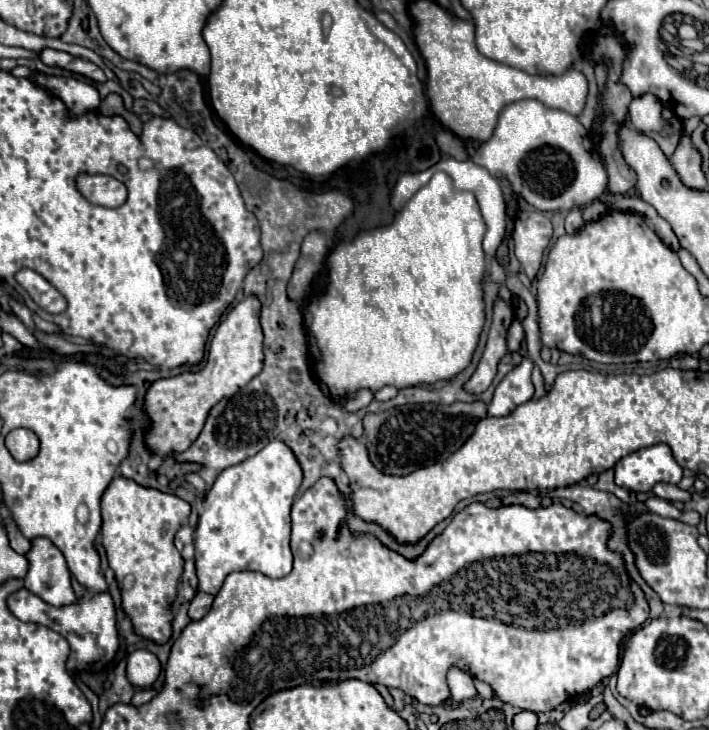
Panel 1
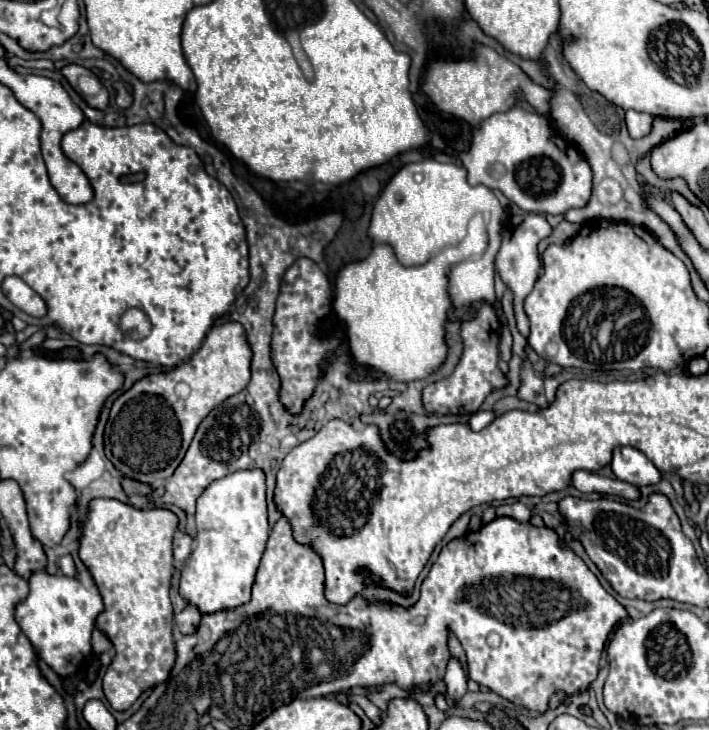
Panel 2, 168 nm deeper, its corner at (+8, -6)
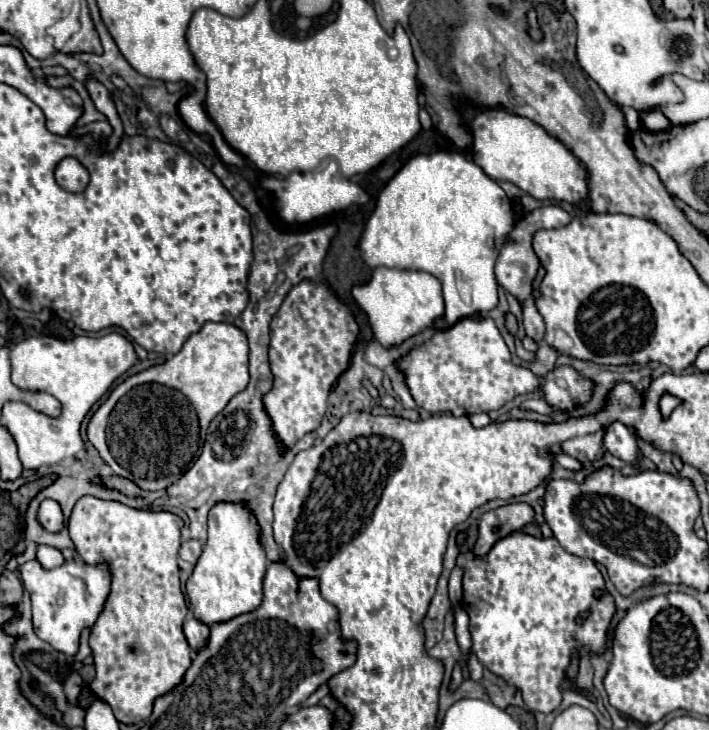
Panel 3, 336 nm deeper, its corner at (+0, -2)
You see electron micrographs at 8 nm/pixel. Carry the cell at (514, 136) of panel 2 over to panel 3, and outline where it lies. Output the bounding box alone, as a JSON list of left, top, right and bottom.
[472,109,588,203]

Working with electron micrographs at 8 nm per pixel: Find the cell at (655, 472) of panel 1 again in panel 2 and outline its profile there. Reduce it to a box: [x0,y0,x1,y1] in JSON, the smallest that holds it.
[612,447,662,485]

